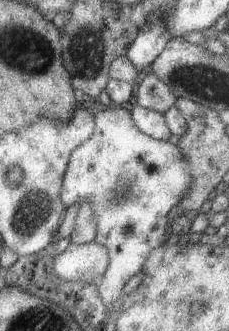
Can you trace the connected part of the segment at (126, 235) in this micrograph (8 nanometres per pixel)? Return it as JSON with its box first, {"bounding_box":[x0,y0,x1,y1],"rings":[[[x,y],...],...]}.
{"bounding_box":[60,104,191,313],"rings":[[[113,104],[93,115],[92,135],[70,153],[60,197],[65,207],[74,201],[82,203],[86,198],[91,201],[96,220],[94,241],[107,249],[109,257],[102,277],[96,282],[97,292],[109,313],[112,303],[121,296],[124,284],[141,271],[148,252],[165,241],[166,215],[185,196],[191,177],[187,161],[180,155],[178,147],[168,140],[157,140],[142,133],[134,125],[130,112]]]}

